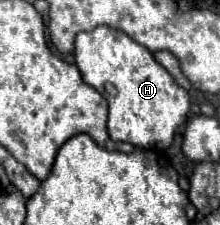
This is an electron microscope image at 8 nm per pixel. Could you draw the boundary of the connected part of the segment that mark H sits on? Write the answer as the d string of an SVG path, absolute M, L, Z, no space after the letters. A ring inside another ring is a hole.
M98 25L92 31L78 33L74 41L74 61L82 73L82 79L108 101L108 135L112 141L126 141L136 147L166 149L172 143L176 129L188 119L190 97L186 89L174 81L174 77L154 59L154 55L144 45L130 39L124 31L112 29L108 25ZM108 87L114 87L116 91L112 93Z

